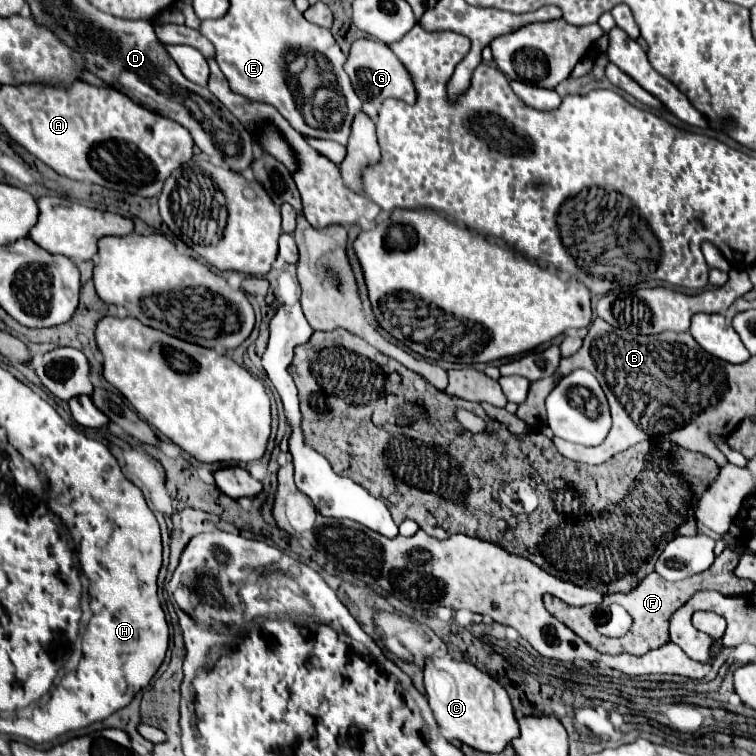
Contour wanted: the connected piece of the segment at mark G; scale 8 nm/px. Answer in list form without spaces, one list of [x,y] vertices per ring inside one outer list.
[[[357,39],[351,45],[351,53],[343,69],[349,75],[351,85],[361,101],[383,103],[385,99],[399,99],[409,105],[413,105],[415,101],[415,89],[409,73],[405,73],[405,67],[401,65],[401,61],[397,61],[395,53],[385,43],[379,43],[373,39]]]

